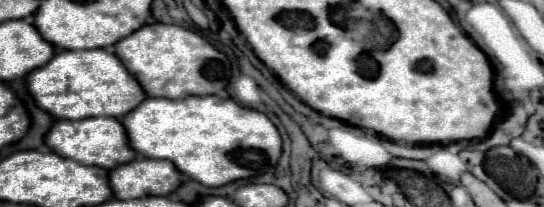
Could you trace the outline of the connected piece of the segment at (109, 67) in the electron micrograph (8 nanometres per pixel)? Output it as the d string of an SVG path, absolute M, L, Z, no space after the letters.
M111 49L89 51L57 51L53 59L27 73L27 89L37 107L55 119L85 119L85 117L117 117L133 111L145 93L133 75L121 65Z

